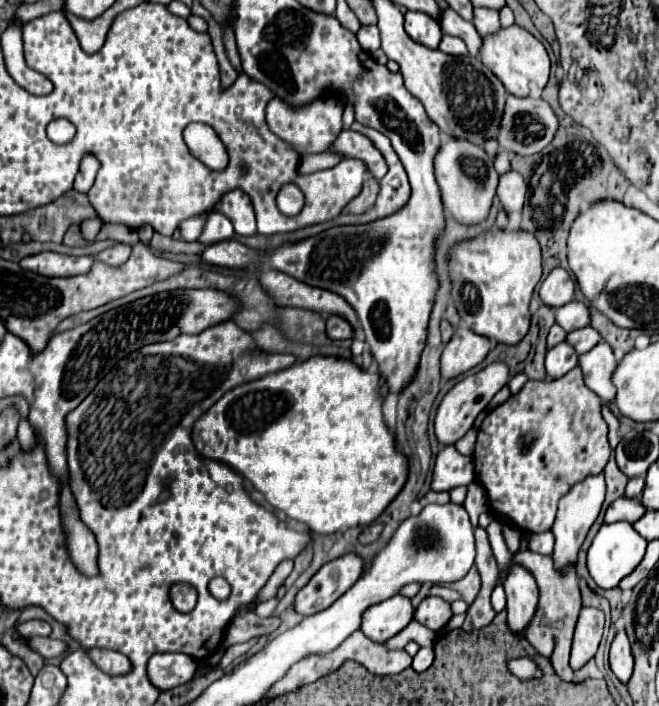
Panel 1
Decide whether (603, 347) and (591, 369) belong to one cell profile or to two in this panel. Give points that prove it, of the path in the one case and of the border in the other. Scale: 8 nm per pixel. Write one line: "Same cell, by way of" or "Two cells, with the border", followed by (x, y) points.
Same cell, by way of (595, 358)

